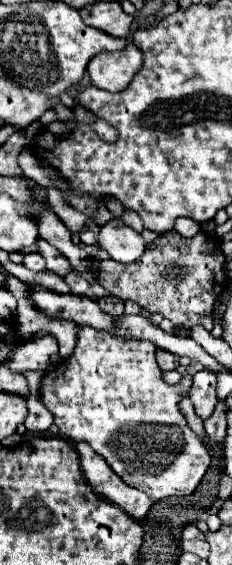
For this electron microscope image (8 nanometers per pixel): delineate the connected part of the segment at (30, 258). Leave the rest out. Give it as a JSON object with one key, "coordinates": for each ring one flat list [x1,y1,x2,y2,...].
{"coordinates":[[26,253,22,265,30,271,44,271,46,269,44,267,44,257,40,257,40,253]]}

